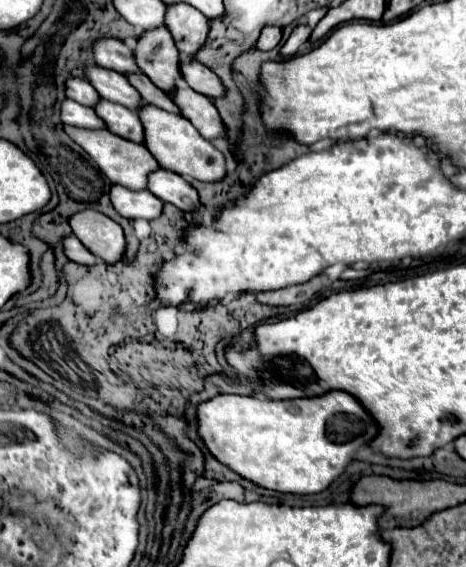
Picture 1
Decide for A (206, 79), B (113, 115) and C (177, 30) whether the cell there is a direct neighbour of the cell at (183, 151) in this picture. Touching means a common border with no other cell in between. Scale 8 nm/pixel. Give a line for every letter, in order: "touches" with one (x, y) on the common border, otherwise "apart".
A: apart
B: touches (142, 126)
C: apart

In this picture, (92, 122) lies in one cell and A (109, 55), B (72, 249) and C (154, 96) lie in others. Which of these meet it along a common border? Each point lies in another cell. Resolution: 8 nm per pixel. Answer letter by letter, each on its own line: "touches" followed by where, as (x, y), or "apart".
A: apart
B: apart
C: apart

